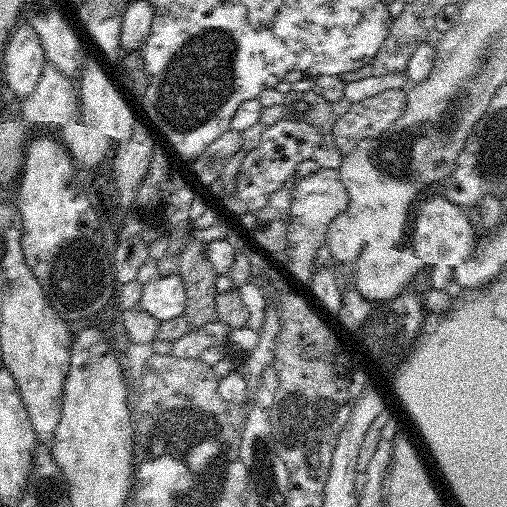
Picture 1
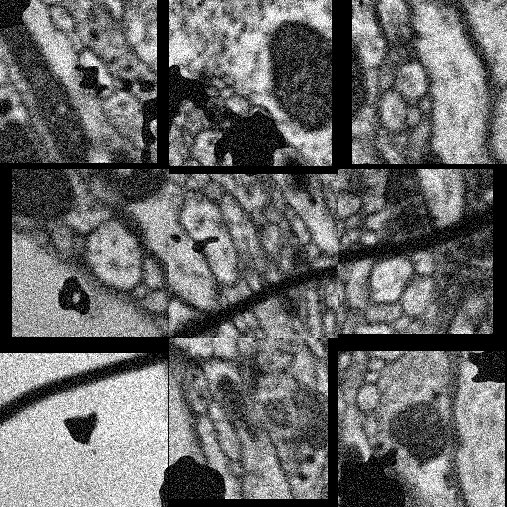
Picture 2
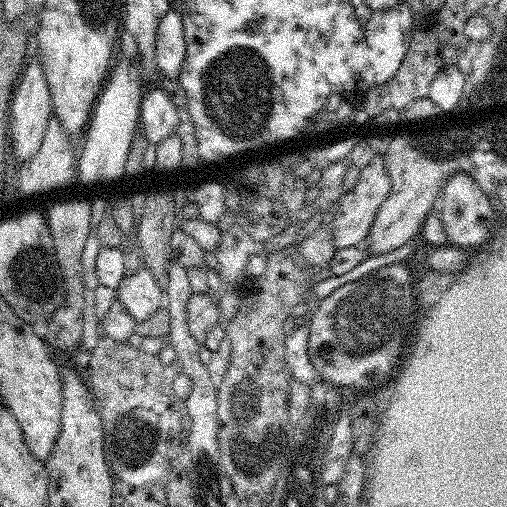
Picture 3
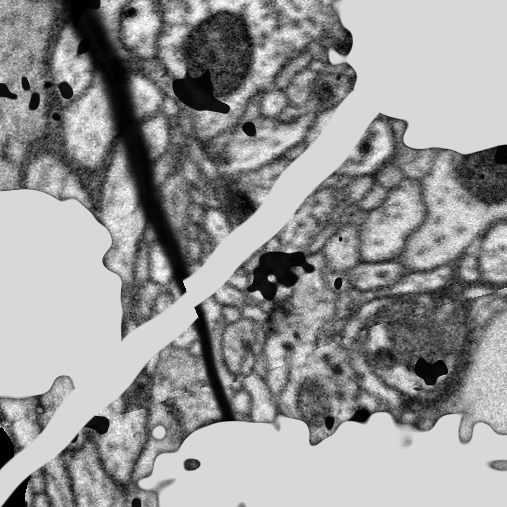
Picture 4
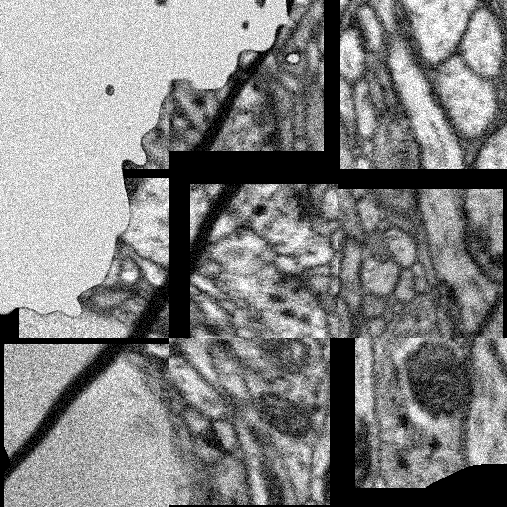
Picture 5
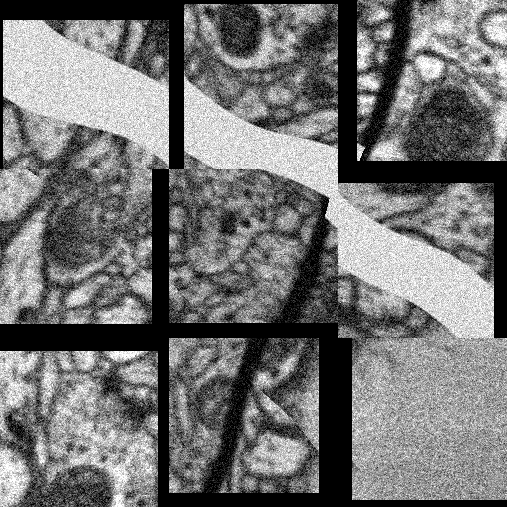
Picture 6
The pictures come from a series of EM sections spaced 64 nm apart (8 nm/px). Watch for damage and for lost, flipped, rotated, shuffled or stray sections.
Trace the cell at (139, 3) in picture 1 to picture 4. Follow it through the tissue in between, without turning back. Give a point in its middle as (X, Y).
(142, 22)

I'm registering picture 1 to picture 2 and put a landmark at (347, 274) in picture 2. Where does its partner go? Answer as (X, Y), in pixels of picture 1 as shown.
(209, 273)

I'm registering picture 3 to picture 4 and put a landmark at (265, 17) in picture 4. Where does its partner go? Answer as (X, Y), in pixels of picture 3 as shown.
(286, 60)

